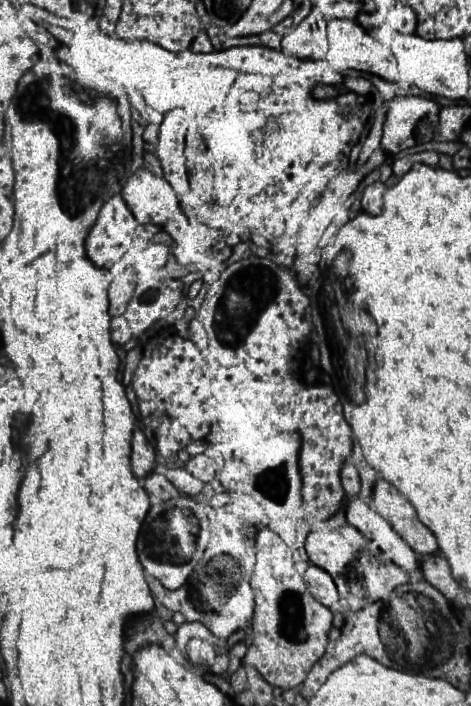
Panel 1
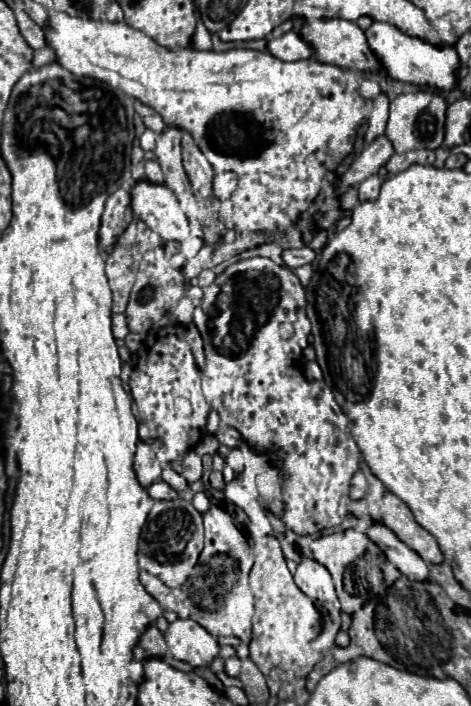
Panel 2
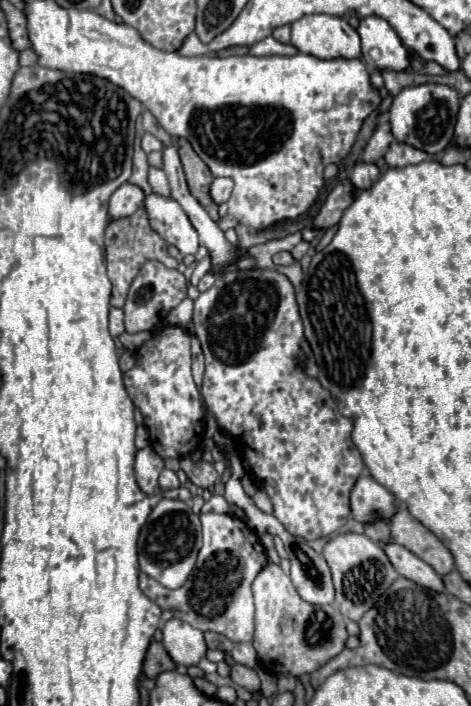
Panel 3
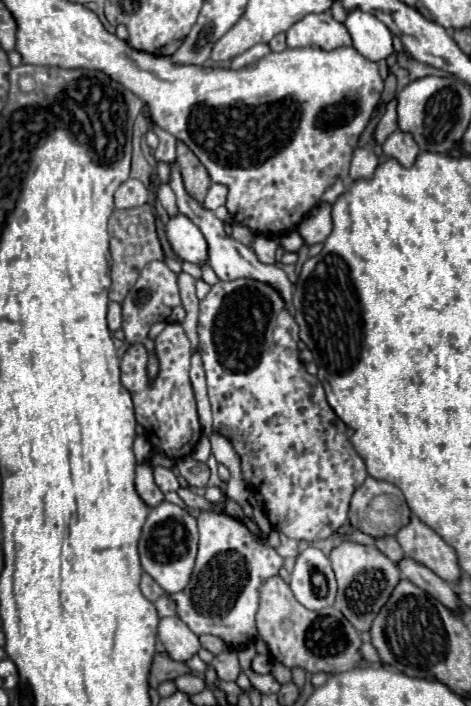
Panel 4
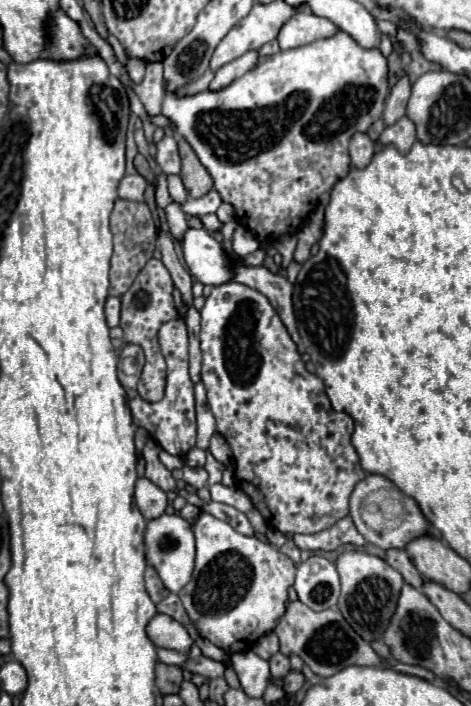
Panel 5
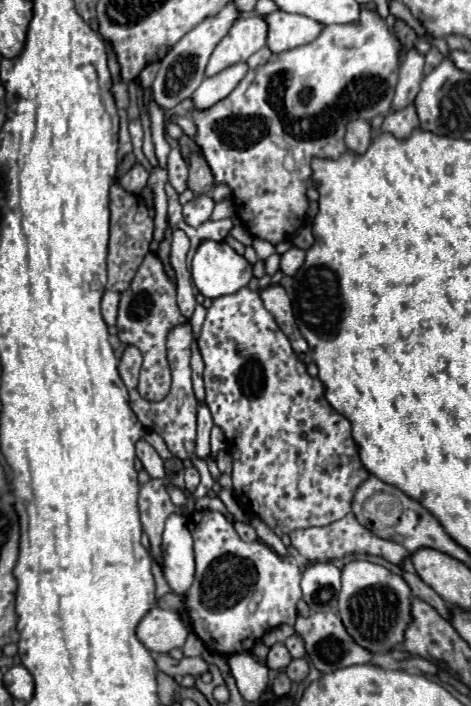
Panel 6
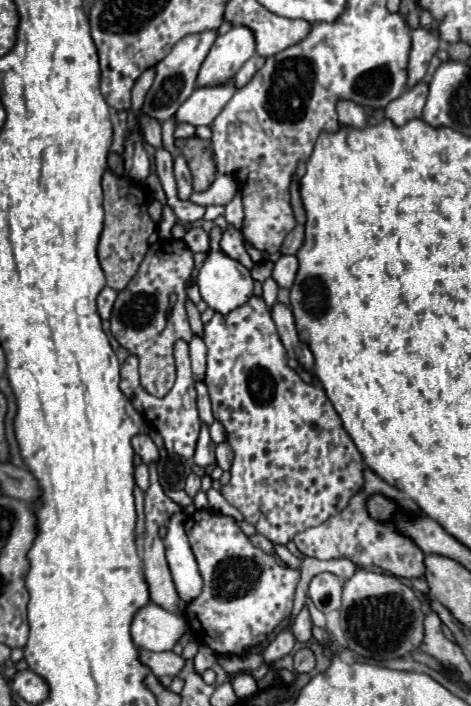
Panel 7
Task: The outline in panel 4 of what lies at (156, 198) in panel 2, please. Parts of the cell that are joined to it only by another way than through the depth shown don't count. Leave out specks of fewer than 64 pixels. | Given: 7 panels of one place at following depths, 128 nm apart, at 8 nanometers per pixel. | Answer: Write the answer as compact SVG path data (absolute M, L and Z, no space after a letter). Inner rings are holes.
M178 214L170 218L170 222L166 224L166 232L170 246L178 258L198 266L208 264L208 242L204 240L200 228L192 224L192 220L188 220L184 214Z

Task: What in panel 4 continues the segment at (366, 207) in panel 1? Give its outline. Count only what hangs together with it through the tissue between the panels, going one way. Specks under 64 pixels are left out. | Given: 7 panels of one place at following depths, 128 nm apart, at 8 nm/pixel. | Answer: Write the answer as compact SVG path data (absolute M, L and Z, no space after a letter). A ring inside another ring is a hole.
M370 146L356 148L354 154L352 154L350 178L352 180L364 180L364 178L372 176L372 172L376 170L376 164L378 164L378 158L376 158L376 154Z

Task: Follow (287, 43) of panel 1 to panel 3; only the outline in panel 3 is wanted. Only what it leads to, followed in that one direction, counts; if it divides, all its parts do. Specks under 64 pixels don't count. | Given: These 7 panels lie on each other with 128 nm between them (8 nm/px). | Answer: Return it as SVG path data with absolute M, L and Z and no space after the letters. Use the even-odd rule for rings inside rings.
M266 38L254 46L250 46L250 56L270 56L270 54L282 54L282 56L292 56L296 54L298 50L292 48L290 44L280 44L278 40L274 38Z

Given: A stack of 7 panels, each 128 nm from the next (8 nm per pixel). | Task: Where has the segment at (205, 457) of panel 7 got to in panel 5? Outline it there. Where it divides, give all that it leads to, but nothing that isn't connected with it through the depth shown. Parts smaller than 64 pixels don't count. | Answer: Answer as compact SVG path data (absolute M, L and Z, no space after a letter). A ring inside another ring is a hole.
M196 384L196 425L197 440L196 446L202 450L208 450L208 442L216 432L216 422L212 412L208 410L206 402L206 390L202 384Z

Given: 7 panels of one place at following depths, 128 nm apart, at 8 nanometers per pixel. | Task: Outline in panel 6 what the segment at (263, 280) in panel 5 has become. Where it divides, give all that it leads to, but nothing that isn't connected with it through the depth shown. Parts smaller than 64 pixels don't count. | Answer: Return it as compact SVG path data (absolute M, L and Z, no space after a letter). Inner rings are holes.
M268 286L266 290L260 292L260 298L264 300L264 306L268 308L268 312L276 318L280 330L288 336L294 352L296 354L306 354L308 344L300 336L300 330L296 328L294 314L292 314L292 304L290 304L290 298L288 298L286 290L282 286Z

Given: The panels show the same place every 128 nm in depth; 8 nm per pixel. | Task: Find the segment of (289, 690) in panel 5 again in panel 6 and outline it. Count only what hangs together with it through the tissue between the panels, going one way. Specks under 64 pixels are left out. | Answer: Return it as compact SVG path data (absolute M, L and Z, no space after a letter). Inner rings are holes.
M296 658L296 660L292 660L292 662L288 664L286 674L288 674L288 678L290 678L292 682L302 682L302 680L308 676L308 670L310 670L308 660L306 660L306 658Z

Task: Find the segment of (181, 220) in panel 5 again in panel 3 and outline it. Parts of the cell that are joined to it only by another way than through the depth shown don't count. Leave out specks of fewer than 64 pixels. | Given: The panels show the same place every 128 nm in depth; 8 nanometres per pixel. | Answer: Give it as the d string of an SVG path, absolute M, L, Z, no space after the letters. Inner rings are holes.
M150 168L150 176L148 176L148 182L154 190L154 194L160 194L160 196L170 196L170 188L168 188L168 178L164 174L164 170L158 170L158 168Z

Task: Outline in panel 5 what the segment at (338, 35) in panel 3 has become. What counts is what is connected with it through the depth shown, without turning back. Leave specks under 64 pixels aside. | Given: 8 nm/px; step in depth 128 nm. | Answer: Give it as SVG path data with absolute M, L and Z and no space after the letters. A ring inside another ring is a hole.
M300 10L280 28L278 44L280 50L290 50L324 36L332 36L332 32L336 30L338 28L334 24L328 24L328 20L320 20L320 16L312 16L312 12L308 10Z

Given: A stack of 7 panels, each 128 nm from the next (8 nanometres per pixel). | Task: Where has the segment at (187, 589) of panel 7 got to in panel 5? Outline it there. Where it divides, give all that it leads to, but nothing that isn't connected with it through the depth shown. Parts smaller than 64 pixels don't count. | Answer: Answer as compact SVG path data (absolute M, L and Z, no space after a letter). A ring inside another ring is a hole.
M164 514L156 520L150 520L146 536L144 536L144 544L146 544L146 556L150 564L156 568L164 586L170 592L180 592L192 578L192 570L194 570L196 550L194 550L194 534L192 534L190 522L186 522L178 514Z

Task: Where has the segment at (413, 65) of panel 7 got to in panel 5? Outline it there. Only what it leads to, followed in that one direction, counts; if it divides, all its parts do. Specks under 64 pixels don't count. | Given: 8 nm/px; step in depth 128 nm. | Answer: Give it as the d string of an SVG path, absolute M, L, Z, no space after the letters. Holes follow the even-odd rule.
M404 74L390 90L390 98L386 102L386 110L384 110L384 122L386 126L388 124L394 124L396 120L400 120L404 114L406 114L406 104L408 104L408 98L410 98L410 90L412 90L412 84L410 84L410 78L408 74Z

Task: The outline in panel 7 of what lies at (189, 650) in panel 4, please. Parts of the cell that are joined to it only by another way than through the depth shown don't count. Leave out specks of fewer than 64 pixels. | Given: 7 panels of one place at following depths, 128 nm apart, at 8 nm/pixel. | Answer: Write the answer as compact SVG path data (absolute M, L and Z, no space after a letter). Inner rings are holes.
M150 602L134 614L130 634L138 648L142 646L150 652L164 652L172 650L186 630L188 622L182 616L176 616Z

